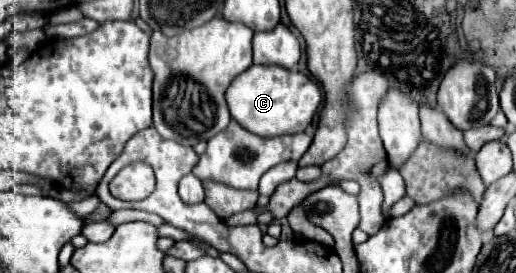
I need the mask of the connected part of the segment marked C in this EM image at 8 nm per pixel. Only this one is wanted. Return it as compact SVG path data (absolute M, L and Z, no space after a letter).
M251 66L249 70L239 74L231 82L231 86L225 94L225 100L229 106L231 118L235 122L239 122L245 130L249 130L257 136L283 136L283 134L303 132L311 124L315 112L321 106L321 90L319 90L317 82L313 82L309 76L305 76L297 70L285 70L281 66Z

